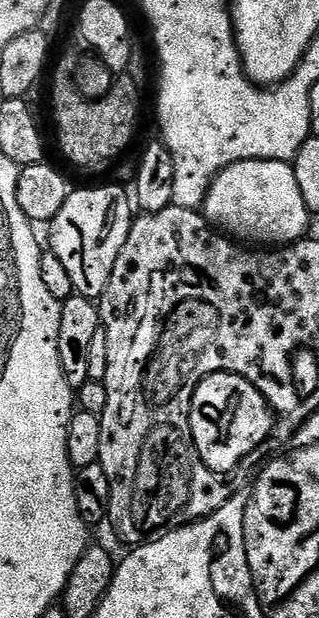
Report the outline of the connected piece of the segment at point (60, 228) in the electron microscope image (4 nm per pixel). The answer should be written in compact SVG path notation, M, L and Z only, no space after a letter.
M82 188L71 191L54 219L49 221L49 251L60 258L64 270L72 277L75 293L97 301L106 291L116 266L116 258L130 233L132 200L122 188Z

